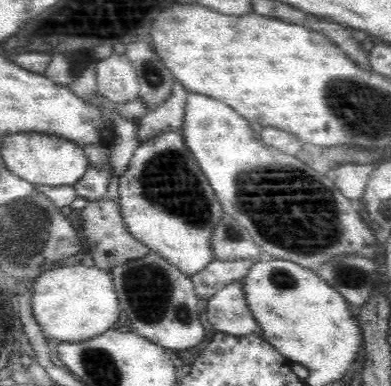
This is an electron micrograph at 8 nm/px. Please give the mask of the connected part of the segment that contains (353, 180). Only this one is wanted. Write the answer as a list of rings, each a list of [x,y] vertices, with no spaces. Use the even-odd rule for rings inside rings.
[[[337,163],[331,166],[325,174],[342,191],[342,194],[351,200],[364,195],[363,191],[369,174],[374,167],[375,165]]]

